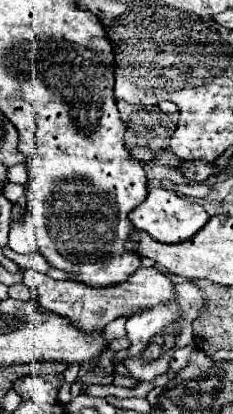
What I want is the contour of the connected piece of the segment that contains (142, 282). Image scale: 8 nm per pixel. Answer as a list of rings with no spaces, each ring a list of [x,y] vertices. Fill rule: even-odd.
[[[140,267],[126,283],[106,289],[90,289],[88,285],[76,281],[56,281],[38,271],[26,271],[24,283],[34,291],[38,303],[60,317],[66,317],[72,325],[76,325],[82,333],[92,333],[98,327],[108,325],[118,317],[130,317],[134,313],[142,313],[156,305],[174,303],[174,283],[168,275],[158,271],[156,267]]]

